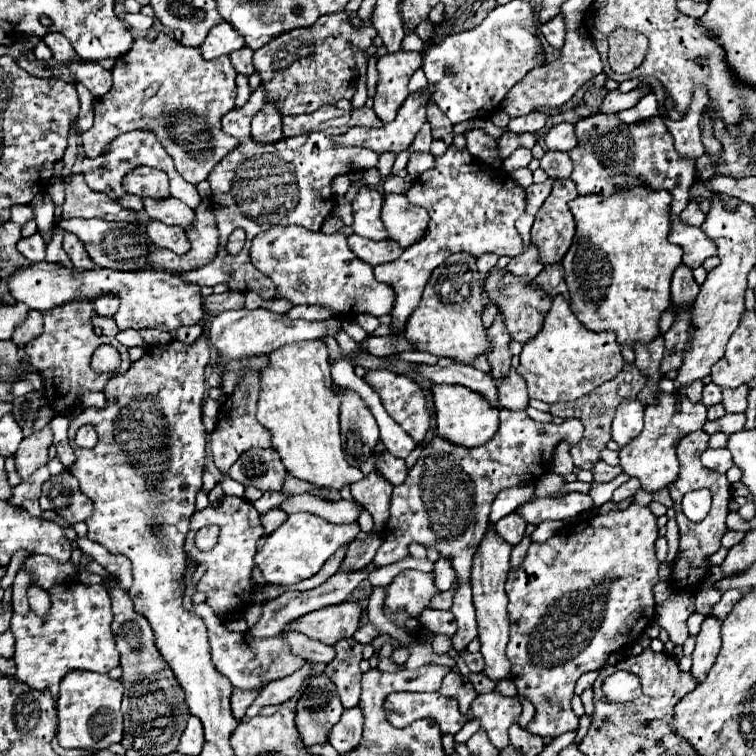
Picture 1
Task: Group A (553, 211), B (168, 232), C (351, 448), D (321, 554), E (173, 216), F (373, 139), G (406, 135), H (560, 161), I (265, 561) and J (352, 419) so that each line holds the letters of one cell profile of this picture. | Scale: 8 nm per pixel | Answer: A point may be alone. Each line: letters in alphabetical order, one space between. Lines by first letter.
A
B
C J
D I
E
F G
H

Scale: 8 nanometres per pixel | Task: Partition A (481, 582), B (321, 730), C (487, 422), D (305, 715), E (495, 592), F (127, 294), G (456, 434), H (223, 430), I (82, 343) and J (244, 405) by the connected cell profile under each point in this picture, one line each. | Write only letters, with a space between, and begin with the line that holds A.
A E
B D
C G
F
H J
I

